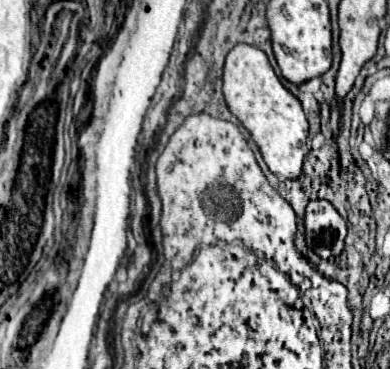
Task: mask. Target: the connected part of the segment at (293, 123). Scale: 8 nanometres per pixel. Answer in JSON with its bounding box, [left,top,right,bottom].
[223,43,309,179]

